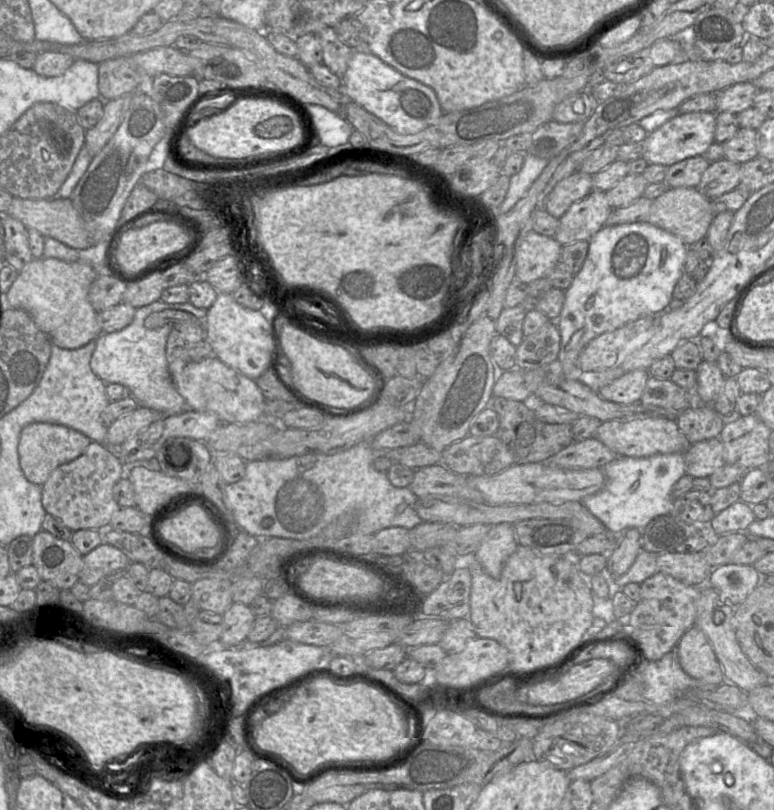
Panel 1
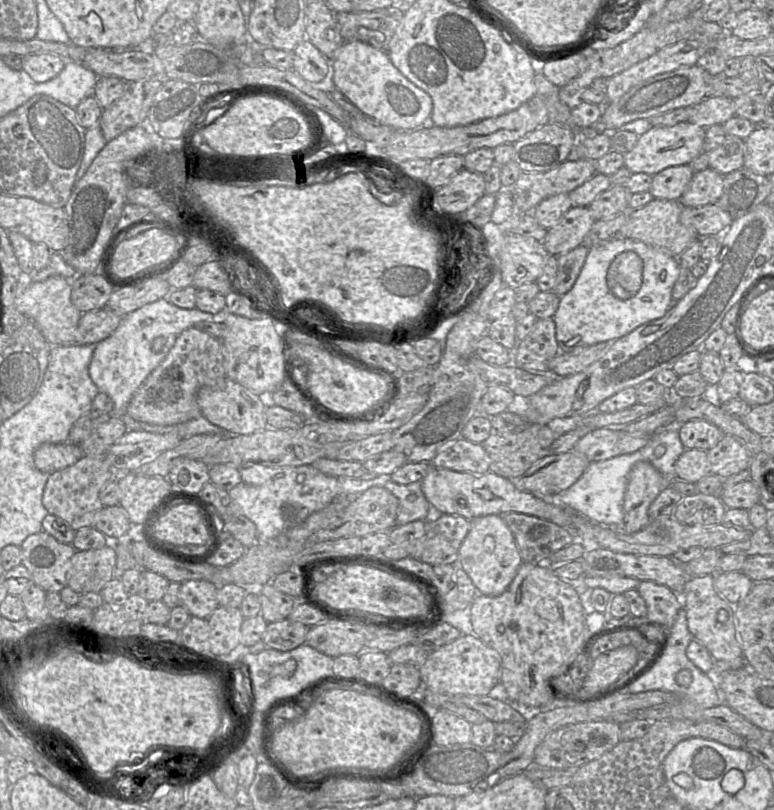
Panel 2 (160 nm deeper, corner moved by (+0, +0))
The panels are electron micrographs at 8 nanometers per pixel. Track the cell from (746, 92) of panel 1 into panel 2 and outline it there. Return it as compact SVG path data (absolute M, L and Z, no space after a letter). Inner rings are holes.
M715 95L688 108L688 121L700 127L723 125L735 116L735 106L732 98Z

